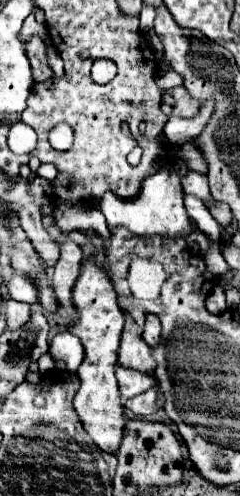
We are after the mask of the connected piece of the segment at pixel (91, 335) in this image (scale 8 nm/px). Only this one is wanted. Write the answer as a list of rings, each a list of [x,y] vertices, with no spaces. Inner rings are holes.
[[[93,261],[81,265],[81,275],[73,289],[73,301],[79,317],[69,327],[69,331],[75,333],[85,347],[85,359],[77,371],[77,375],[81,377],[81,387],[75,393],[75,411],[79,413],[83,427],[91,435],[95,445],[101,451],[115,455],[125,429],[125,413],[115,379],[117,349],[125,319],[121,309],[117,307],[117,293],[111,285],[111,279],[107,277],[107,271],[103,267],[97,267]]]

